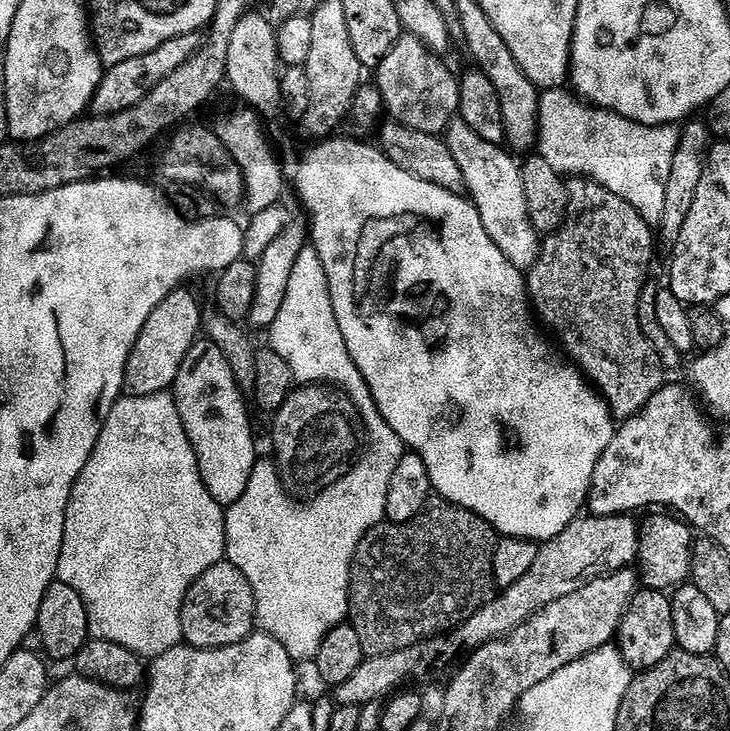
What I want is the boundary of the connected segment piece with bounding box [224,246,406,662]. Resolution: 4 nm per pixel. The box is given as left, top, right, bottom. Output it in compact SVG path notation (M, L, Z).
M305 246L298 254L298 262L294 262L294 274L290 274L290 287L282 301L282 310L278 310L278 318L274 318L266 336L272 343L269 344L271 351L279 354L293 370L328 368L328 376L333 380L329 381L333 385L344 383L343 391L355 404L366 433L366 451L363 455L341 480L334 482L325 492L319 492L313 500L300 503L289 496L282 486L280 471L275 463L271 459L260 458L250 474L250 482L246 482L242 498L238 498L238 502L231 504L224 513L224 555L227 563L242 570L246 582L250 582L254 590L255 623L259 631L282 642L282 646L286 646L286 654L290 654L292 660L312 662L318 654L318 646L322 646L322 638L326 638L332 628L348 620L348 579L352 569L352 555L364 535L385 519L386 490L390 490L390 477L398 467L398 462L402 462L406 449L398 434L390 430L386 418L382 418L370 394L370 386L366 386L358 366L350 358L350 350L346 350L342 330L338 330L338 318L334 318L334 302L330 298L326 270L315 248Z

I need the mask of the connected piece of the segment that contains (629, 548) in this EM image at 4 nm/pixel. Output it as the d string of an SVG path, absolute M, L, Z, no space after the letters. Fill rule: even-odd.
M581 515L572 521L562 534L552 540L540 544L540 553L535 560L530 574L514 586L503 589L493 595L488 603L464 624L435 640L423 640L421 644L410 646L406 650L398 650L394 654L369 656L346 678L346 682L335 685L337 705L349 704L360 708L365 704L375 704L391 697L397 690L403 689L407 680L417 676L424 680L431 672L440 672L455 656L463 657L471 654L491 640L503 640L505 636L522 626L529 618L535 616L550 602L558 602L558 598L566 598L566 594L574 594L582 585L589 584L597 576L609 576L611 572L621 572L623 568L635 565L640 554L642 528L635 524L631 515L593 516ZM384 696L384 697L383 697Z

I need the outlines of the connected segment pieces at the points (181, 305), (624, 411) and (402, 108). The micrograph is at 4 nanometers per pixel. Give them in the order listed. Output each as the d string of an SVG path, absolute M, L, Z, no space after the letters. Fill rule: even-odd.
M187 287L175 288L165 300L160 303L158 310L146 318L146 326L142 326L142 334L138 334L138 342L134 342L134 350L128 356L126 362L126 374L124 375L124 387L127 395L149 396L159 392L167 392L173 387L178 378L178 370L182 370L182 362L186 354L192 349L202 332L202 320L200 324L200 304L192 292L187 292Z
M572 178L566 185L568 213L557 232L543 237L538 258L527 269L528 299L539 323L560 339L563 355L587 377L607 405L608 412L623 422L639 415L666 383L663 362L647 341L638 318L639 296L650 276L648 267L652 264L654 228L645 222L634 206L630 206L630 202L618 198L618 194L606 190L594 180Z
M401 34L390 54L382 58L374 70L374 86L384 99L383 111L389 112L393 121L422 134L447 133L448 125L457 119L460 111L460 81L457 73L452 73L440 60L443 59L417 36L407 34Z

